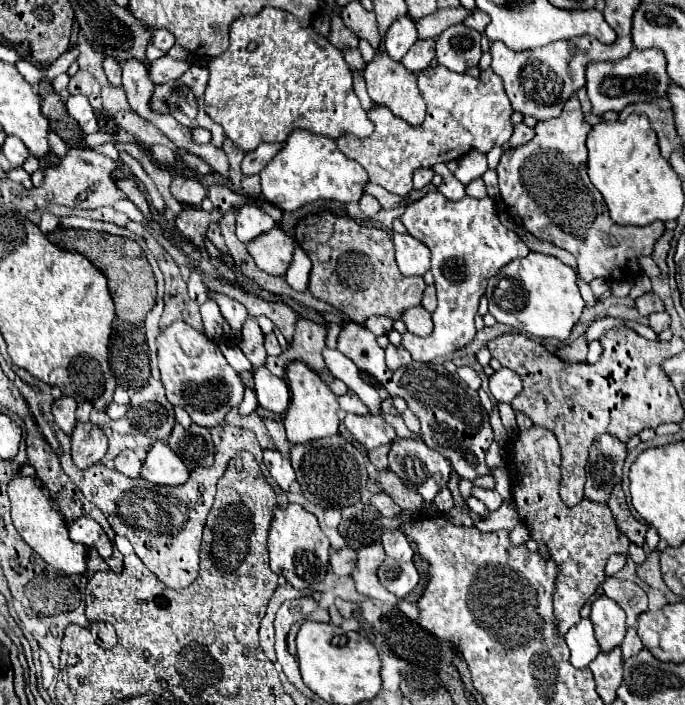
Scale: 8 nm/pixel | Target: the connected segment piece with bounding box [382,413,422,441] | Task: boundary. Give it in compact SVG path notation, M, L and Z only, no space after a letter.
M382 413L382 417L385 419L385 421L391 425L395 431L396 431L396 435L399 438L410 438L413 440L420 440L422 441L421 438L421 433L412 433L410 432L405 423L403 422L403 418L401 418L401 415L397 415L396 417L394 417L393 415L387 414L387 413Z

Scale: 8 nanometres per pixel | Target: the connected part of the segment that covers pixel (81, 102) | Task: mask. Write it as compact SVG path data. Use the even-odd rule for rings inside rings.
M70 95L66 109L68 109L70 117L76 119L82 133L96 133L98 131L98 121L96 121L94 109L84 95Z

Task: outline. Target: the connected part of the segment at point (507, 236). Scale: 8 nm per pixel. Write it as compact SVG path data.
M432 191L406 207L402 223L406 225L408 233L426 243L432 253L432 275L436 279L438 295L438 307L432 313L434 331L428 337L416 337L408 331L402 335L402 345L410 351L414 361L428 363L462 349L474 339L474 315L478 313L480 297L484 297L488 279L512 259L526 257L530 249L514 231L500 223L490 197L464 197L452 203L440 191Z

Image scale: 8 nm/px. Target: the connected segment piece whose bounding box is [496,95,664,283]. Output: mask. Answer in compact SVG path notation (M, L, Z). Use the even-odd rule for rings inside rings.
M572 95L572 99L564 103L560 117L538 121L534 139L522 147L506 149L496 167L500 193L514 223L534 237L570 251L586 283L596 277L614 281L628 277L632 271L640 273L638 257L650 255L656 239L664 233L662 221L654 221L646 227L622 227L612 223L600 191L596 191L588 179L586 137L590 129L578 97Z

